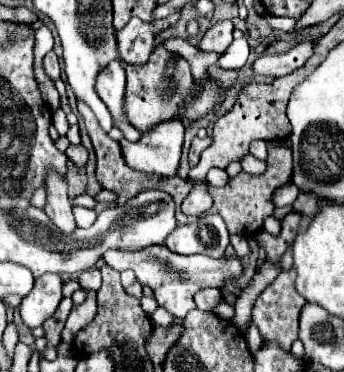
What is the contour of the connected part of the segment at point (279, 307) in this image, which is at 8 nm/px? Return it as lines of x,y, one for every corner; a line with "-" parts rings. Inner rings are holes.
280,272
280,276
258,296
254,310
252,310
252,322
258,326
264,342
276,342
284,352
290,352
292,342
298,338
299,316
306,300
296,292
294,288
296,272

